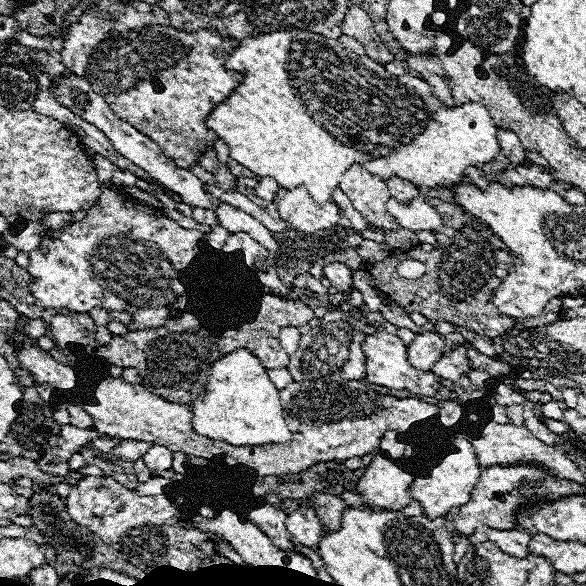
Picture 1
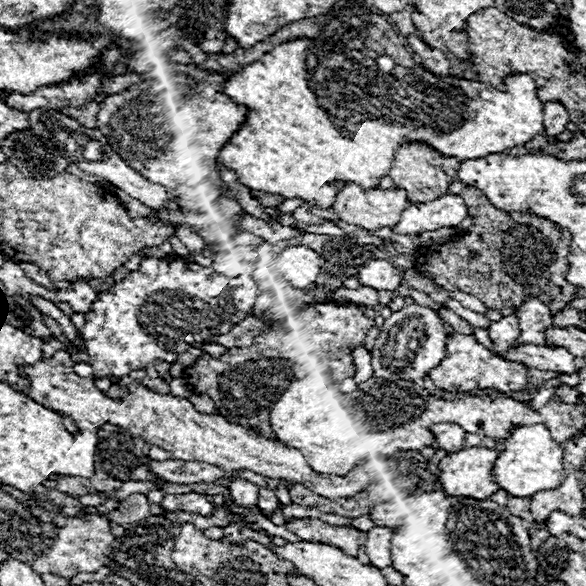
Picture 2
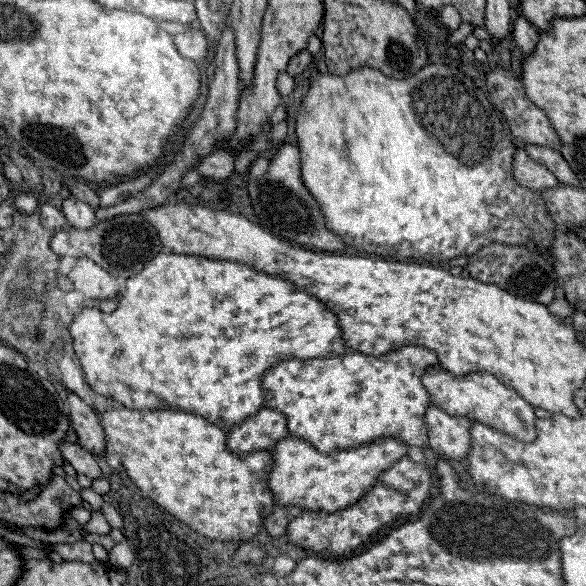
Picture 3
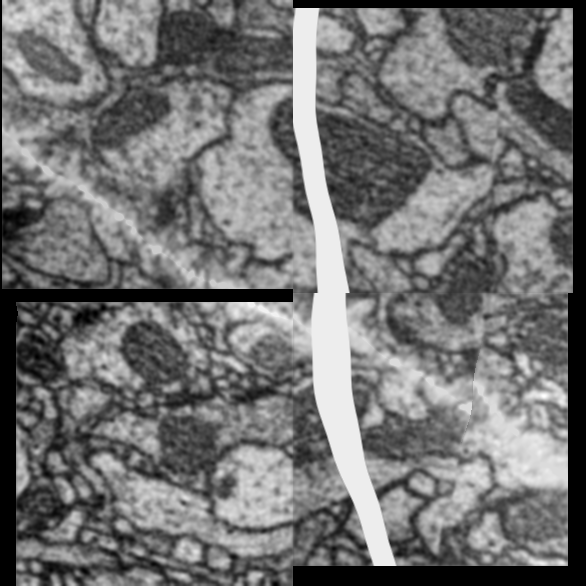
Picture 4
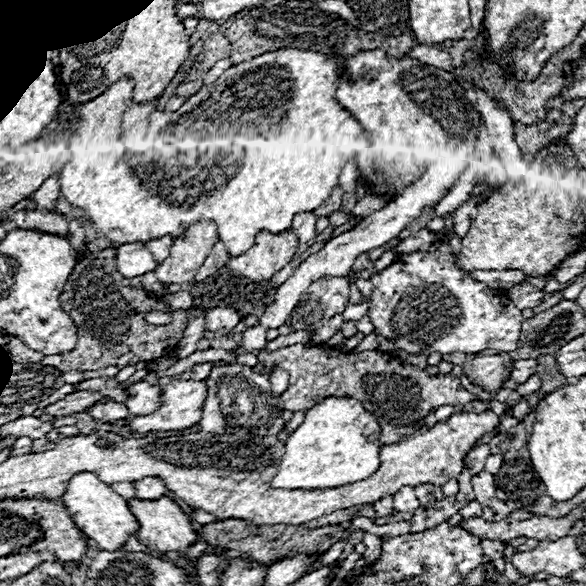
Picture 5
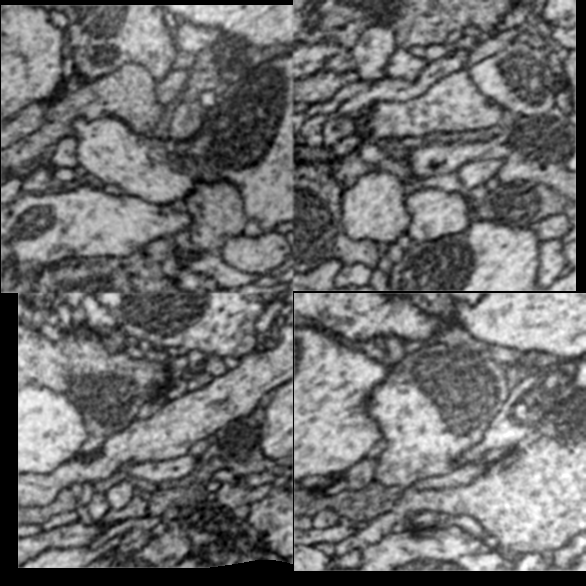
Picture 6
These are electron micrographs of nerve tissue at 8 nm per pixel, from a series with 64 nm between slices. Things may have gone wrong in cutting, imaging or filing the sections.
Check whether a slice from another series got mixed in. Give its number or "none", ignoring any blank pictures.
3

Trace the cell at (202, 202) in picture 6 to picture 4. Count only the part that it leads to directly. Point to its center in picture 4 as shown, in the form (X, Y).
(387, 280)

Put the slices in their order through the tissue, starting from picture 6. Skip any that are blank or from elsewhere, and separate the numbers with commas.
6, 2, 1, 5, 4

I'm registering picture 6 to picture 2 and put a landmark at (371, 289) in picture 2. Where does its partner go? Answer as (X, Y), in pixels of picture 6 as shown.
(563, 25)

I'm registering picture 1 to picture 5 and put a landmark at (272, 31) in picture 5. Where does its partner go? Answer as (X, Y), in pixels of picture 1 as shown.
(309, 15)

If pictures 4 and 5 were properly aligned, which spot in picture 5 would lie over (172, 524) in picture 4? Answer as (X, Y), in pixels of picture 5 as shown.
(416, 479)

